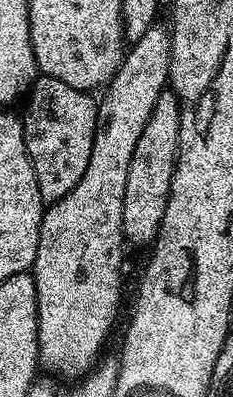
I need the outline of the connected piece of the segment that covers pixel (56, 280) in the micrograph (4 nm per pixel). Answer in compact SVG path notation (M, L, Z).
M156 23L148 31L144 31L144 35L140 35L140 39L125 50L122 65L101 94L103 97L100 97L98 101L98 122L96 123L96 139L92 143L92 159L88 159L88 171L84 171L84 179L80 179L80 183L76 183L76 187L72 187L72 191L68 191L68 195L64 195L64 199L45 206L32 270L36 283L36 303L38 304L38 352L41 364L45 368L47 365L52 372L59 373L62 377L74 377L70 379L85 377L103 356L102 348L105 347L106 340L109 339L110 332L114 329L114 320L118 317L118 304L122 301L122 249L124 250L122 216L124 215L124 187L128 184L128 163L132 163L132 151L136 151L136 143L140 140L140 134L144 131L144 126L148 124L148 119L152 119L152 107L156 107L156 99L160 99L160 95L168 87L169 79L170 29L162 26L162 23Z

